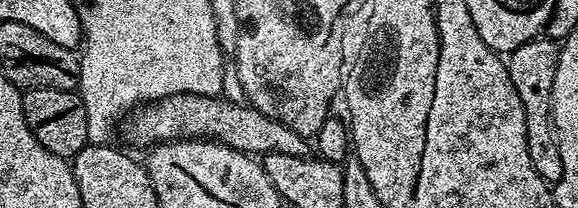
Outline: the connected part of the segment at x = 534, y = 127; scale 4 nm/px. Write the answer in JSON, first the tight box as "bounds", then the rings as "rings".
{"bounds":[507,38,562,184],"rings":[[[535,38],[507,55],[508,75],[514,84],[514,92],[518,92],[518,100],[522,100],[522,112],[526,116],[526,148],[530,148],[530,164],[534,164],[534,172],[542,176],[549,184],[559,182],[562,176],[562,160],[558,152],[556,135],[552,129],[552,93],[554,92],[554,72],[558,72],[558,56],[560,46],[550,38]]]}

